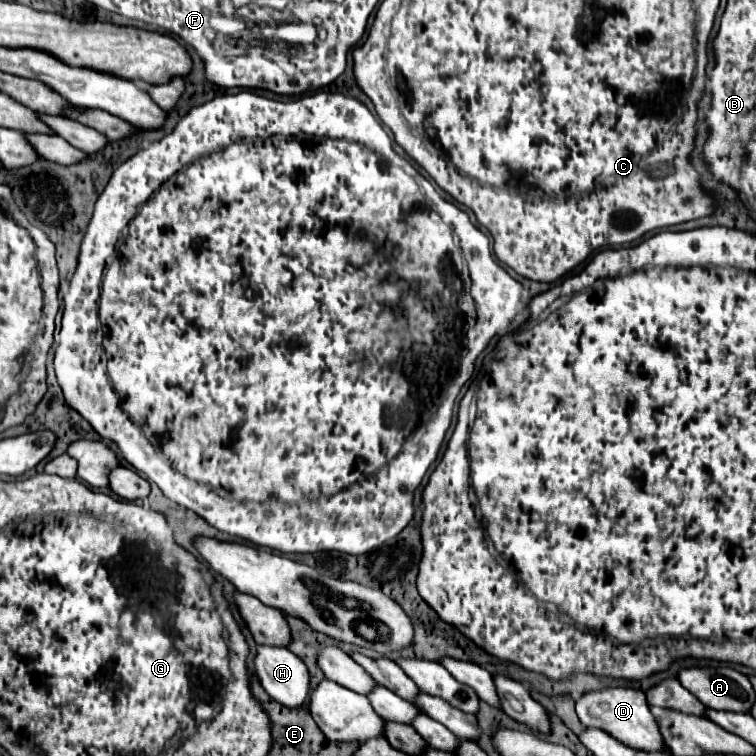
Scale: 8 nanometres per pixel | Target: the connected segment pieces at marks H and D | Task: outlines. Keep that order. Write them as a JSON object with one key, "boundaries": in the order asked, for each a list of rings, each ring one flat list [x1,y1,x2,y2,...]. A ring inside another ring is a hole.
{"boundaries":[[[262,647,254,659,256,673,266,693,290,709,302,707,310,695,310,673,290,649]],[[636,689,590,691,590,693,584,693,576,701,576,713,578,713,578,719,582,721,584,727,602,729,608,735,616,737,616,741,622,741,624,745,628,745,632,749,648,751,648,753,656,753,656,751,666,749,658,721,650,713,650,707,648,707,642,691,636,691]]]}

